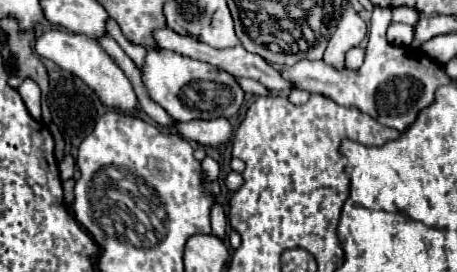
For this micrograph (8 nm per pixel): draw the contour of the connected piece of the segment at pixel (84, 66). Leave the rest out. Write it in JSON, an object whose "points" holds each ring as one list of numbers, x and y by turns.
{"points":[[50,29,50,31,42,33,40,37,36,37,34,51,44,59,54,61,64,71,78,75,88,87,92,87,96,91,96,95,102,99,104,105,118,107,122,111,134,111,136,109,138,99,136,99,136,93,132,89,132,83,118,69,118,65,106,55,106,51,98,43,94,43,92,39,86,39,86,35,74,35,70,31]]}

